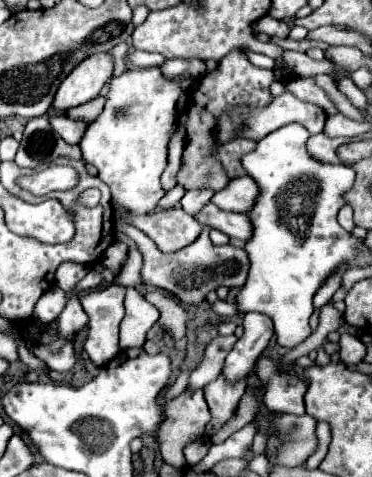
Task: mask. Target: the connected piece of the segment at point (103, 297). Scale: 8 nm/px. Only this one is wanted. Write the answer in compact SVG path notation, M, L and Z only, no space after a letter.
M110 284L106 290L90 290L80 296L84 312L90 316L88 340L84 350L90 360L98 366L106 366L114 356L118 356L118 326L124 318L124 296L126 288Z

